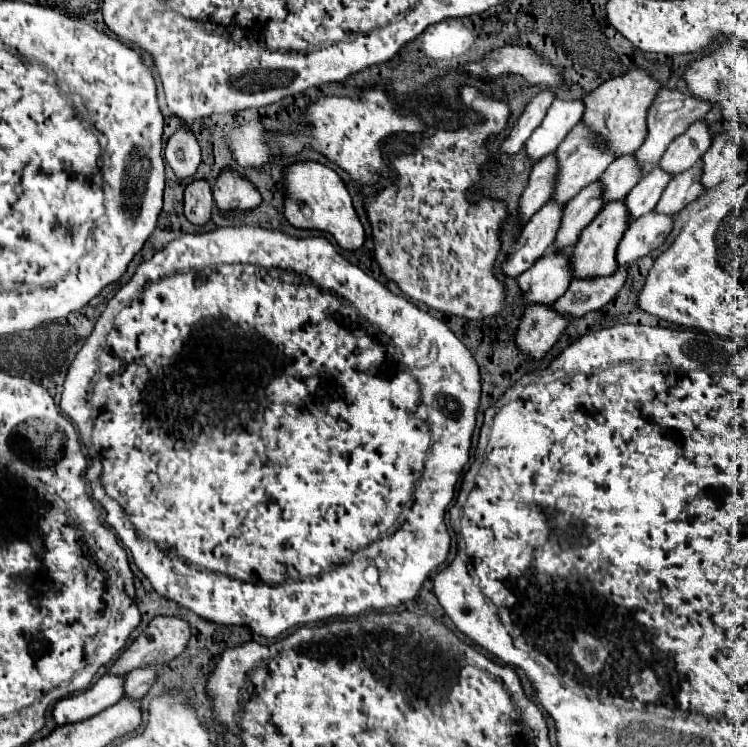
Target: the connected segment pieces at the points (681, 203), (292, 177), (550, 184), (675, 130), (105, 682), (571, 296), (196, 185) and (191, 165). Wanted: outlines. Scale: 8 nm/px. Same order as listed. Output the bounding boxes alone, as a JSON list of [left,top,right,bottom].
[[654,164,704,216],[286,162,364,250],[518,154,558,224],[634,90,710,178],[52,674,124,726],[554,266,626,320],[184,182,214,226],[166,132,200,178]]

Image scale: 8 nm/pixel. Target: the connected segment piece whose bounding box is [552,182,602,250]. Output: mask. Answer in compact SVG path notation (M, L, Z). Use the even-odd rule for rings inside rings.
M598 182L586 186L582 194L574 196L562 214L562 222L554 240L554 250L570 250L580 232L596 218L596 214L602 210L602 190L598 188Z

